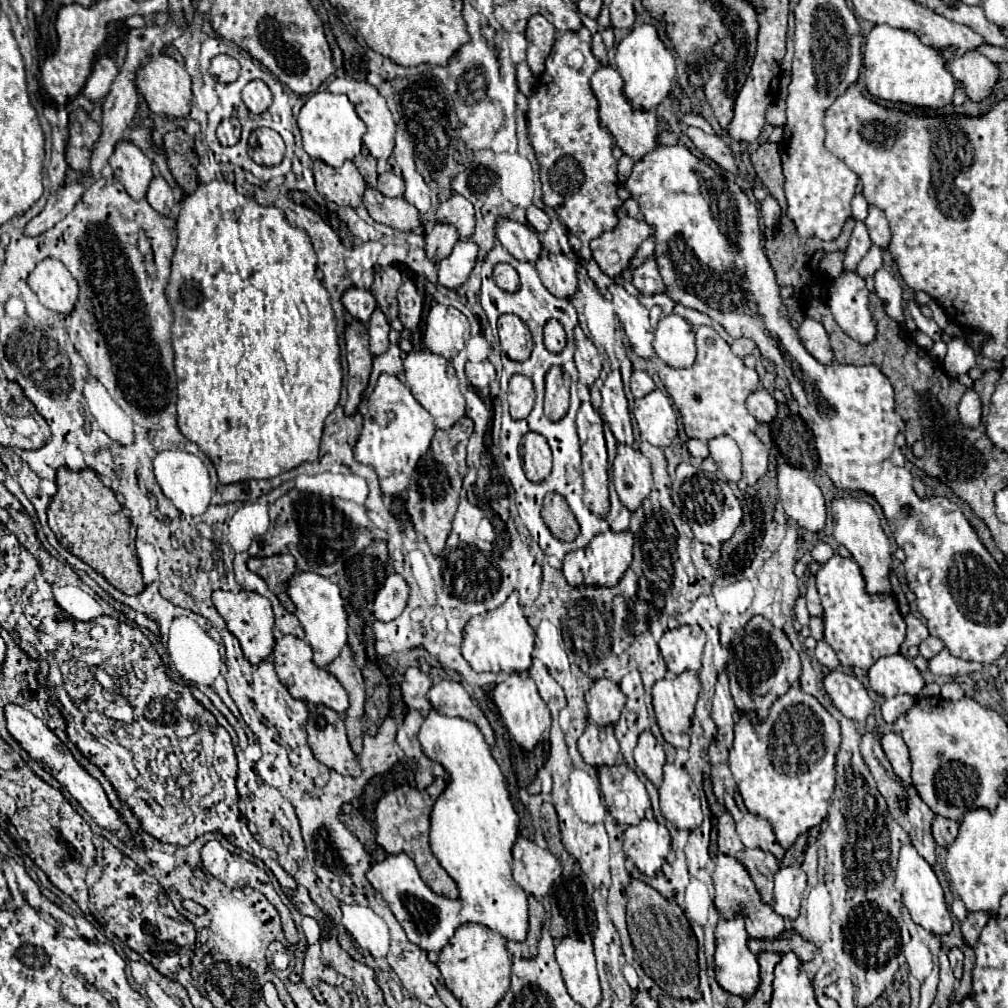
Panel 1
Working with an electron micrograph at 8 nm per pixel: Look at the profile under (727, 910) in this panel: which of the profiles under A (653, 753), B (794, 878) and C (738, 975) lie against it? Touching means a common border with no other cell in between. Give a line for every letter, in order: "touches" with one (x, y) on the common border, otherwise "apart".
A: apart
B: touches (777, 914)
C: touches (743, 922)

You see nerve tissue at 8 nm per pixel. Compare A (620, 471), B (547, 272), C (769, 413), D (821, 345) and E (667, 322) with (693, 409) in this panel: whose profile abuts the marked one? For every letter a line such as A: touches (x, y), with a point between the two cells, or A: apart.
A: apart
B: apart
C: touches (748, 409)
D: apart
E: touches (695, 354)

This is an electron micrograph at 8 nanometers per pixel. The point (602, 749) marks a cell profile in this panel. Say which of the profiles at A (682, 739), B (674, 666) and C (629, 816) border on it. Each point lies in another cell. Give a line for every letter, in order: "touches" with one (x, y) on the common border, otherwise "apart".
A: apart
B: apart
C: touches (609, 764)

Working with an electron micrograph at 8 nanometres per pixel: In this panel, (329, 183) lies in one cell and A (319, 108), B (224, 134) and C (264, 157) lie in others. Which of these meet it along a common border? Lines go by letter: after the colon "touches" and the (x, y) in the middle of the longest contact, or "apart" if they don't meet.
A: touches (332, 166)
B: apart
C: apart

